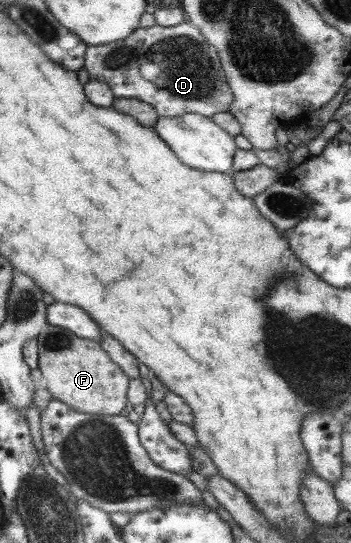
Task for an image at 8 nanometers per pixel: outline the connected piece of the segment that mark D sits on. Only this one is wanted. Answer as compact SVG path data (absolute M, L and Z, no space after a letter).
M188 21L172 27L154 24L136 28L120 41L87 46L83 56L83 67L90 80L106 83L114 98L136 99L150 105L158 117L188 112L211 117L228 112L233 101L217 51Z

